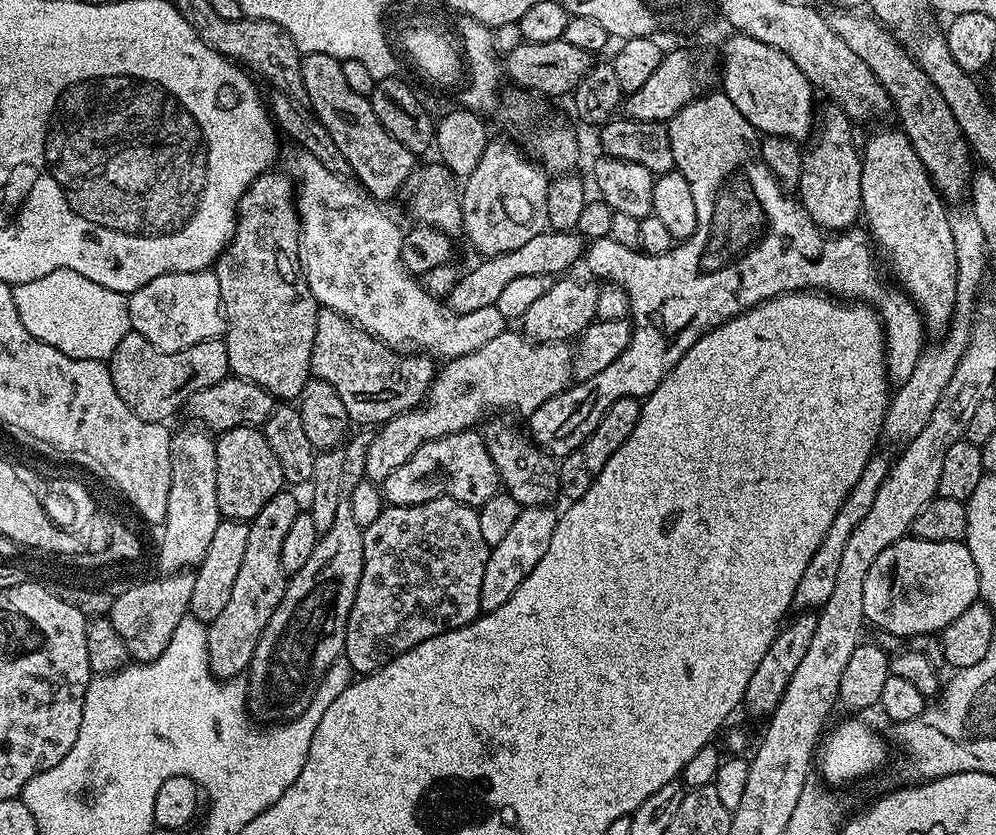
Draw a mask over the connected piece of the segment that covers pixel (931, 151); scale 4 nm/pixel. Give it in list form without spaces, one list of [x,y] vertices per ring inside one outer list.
[[[828,6],[828,8],[823,9],[825,20],[830,28],[846,42],[846,46],[854,51],[854,54],[857,54],[862,62],[866,62],[866,66],[869,66],[871,73],[879,79],[879,84],[886,90],[888,97],[891,99],[894,114],[900,120],[899,127],[901,131],[906,133],[909,142],[914,146],[915,152],[922,159],[922,164],[926,168],[927,174],[931,178],[932,184],[935,185],[937,192],[948,200],[958,198],[963,193],[965,195],[971,185],[974,160],[968,142],[961,134],[957,119],[954,118],[953,111],[950,110],[950,106],[947,105],[938,88],[934,86],[934,82],[930,81],[929,75],[914,62],[903,44],[875,17],[868,14],[862,16],[858,13],[835,6]]]

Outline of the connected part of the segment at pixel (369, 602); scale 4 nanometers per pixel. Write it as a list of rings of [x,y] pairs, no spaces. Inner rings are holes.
[[[439,496],[421,504],[385,507],[384,512],[364,529],[362,582],[358,582],[358,594],[354,594],[354,606],[346,622],[342,656],[353,673],[377,672],[398,658],[398,654],[406,654],[416,636],[396,636],[396,632],[420,632],[420,636],[428,637],[428,632],[442,634],[440,628],[449,632],[474,623],[481,615],[482,574],[486,574],[489,551],[490,545],[482,538],[478,526],[477,509],[454,498]],[[404,612],[424,612],[424,616],[408,616],[408,620],[404,620]]]

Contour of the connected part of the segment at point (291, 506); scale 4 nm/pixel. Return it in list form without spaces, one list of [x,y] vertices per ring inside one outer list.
[[[283,490],[274,494],[248,524],[250,538],[246,541],[246,554],[242,557],[242,567],[234,581],[230,602],[226,602],[222,614],[218,614],[218,618],[207,625],[208,668],[221,681],[247,673],[258,646],[258,638],[262,638],[266,622],[270,622],[274,610],[284,597],[286,573],[282,570],[282,541],[286,539],[294,518],[298,518],[302,511],[302,504],[288,492]]]

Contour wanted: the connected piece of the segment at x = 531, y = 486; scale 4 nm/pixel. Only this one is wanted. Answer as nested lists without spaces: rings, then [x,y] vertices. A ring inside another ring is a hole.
[[[491,420],[483,425],[482,435],[490,458],[500,475],[503,491],[508,492],[510,498],[514,498],[514,502],[518,502],[521,508],[542,508],[551,505],[552,499],[560,496],[557,461],[533,443],[523,431],[520,433],[514,425],[507,424],[504,420]]]

